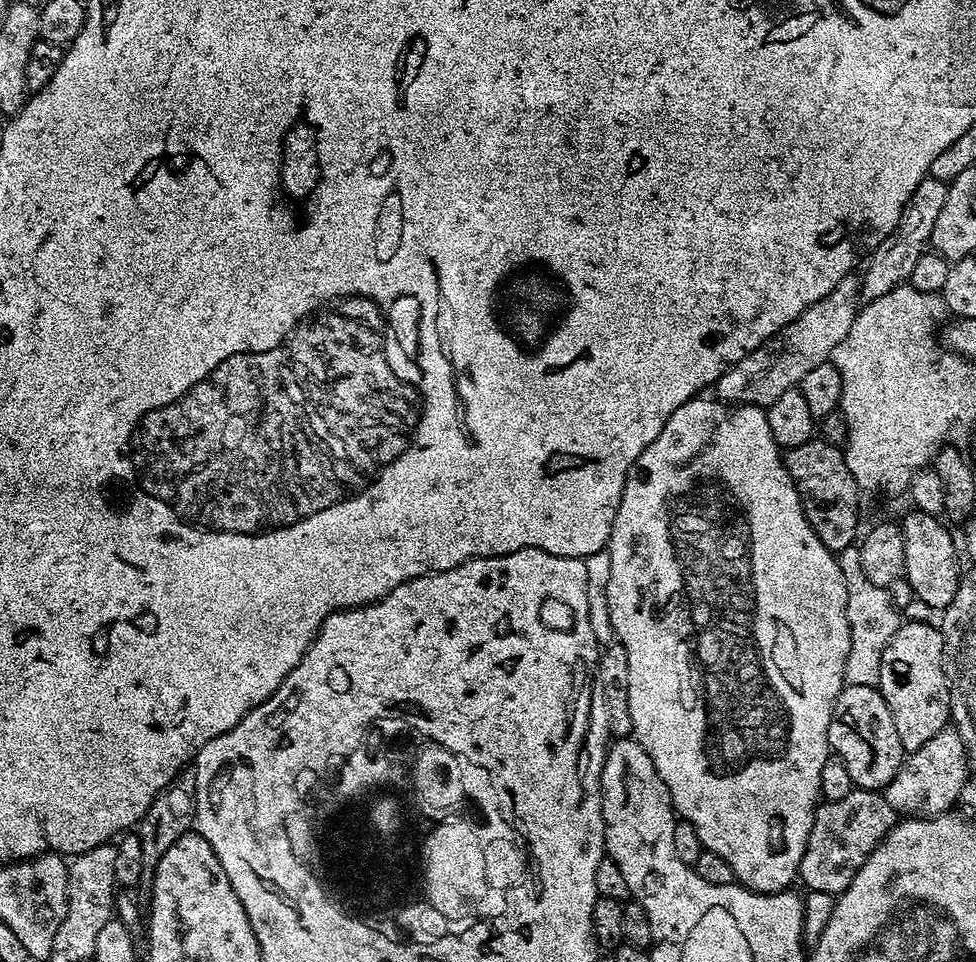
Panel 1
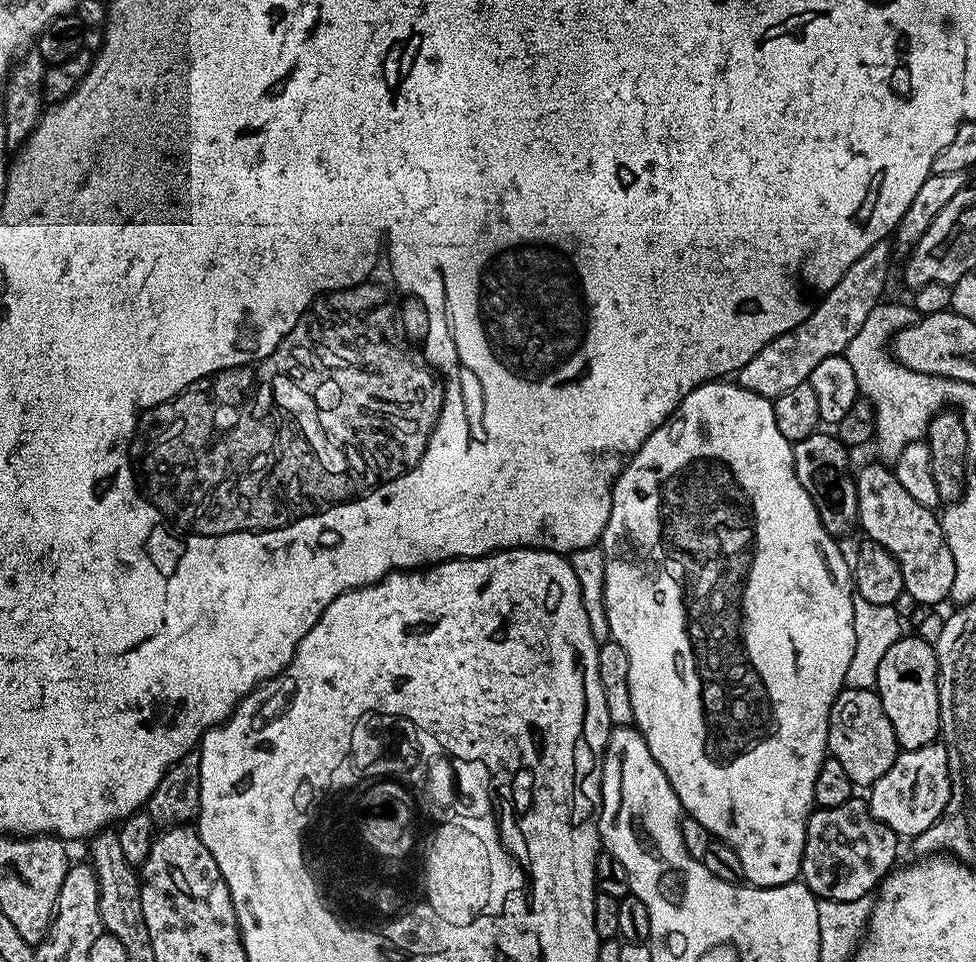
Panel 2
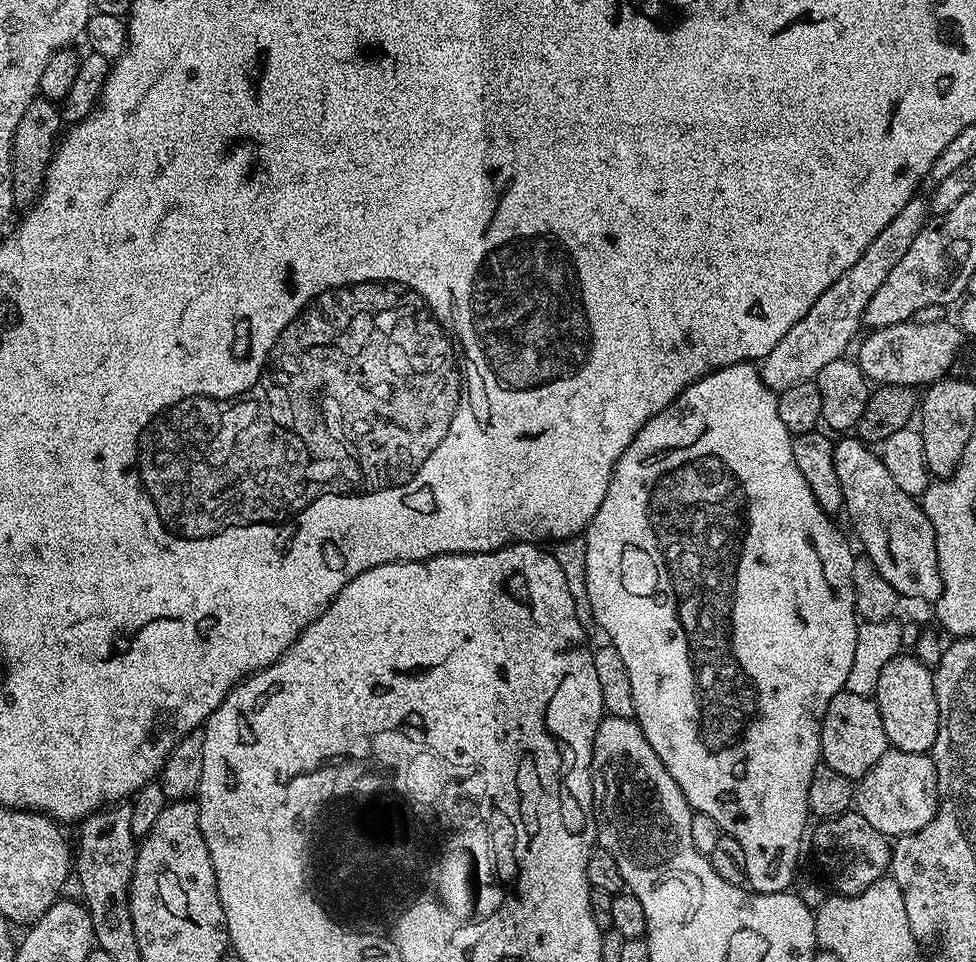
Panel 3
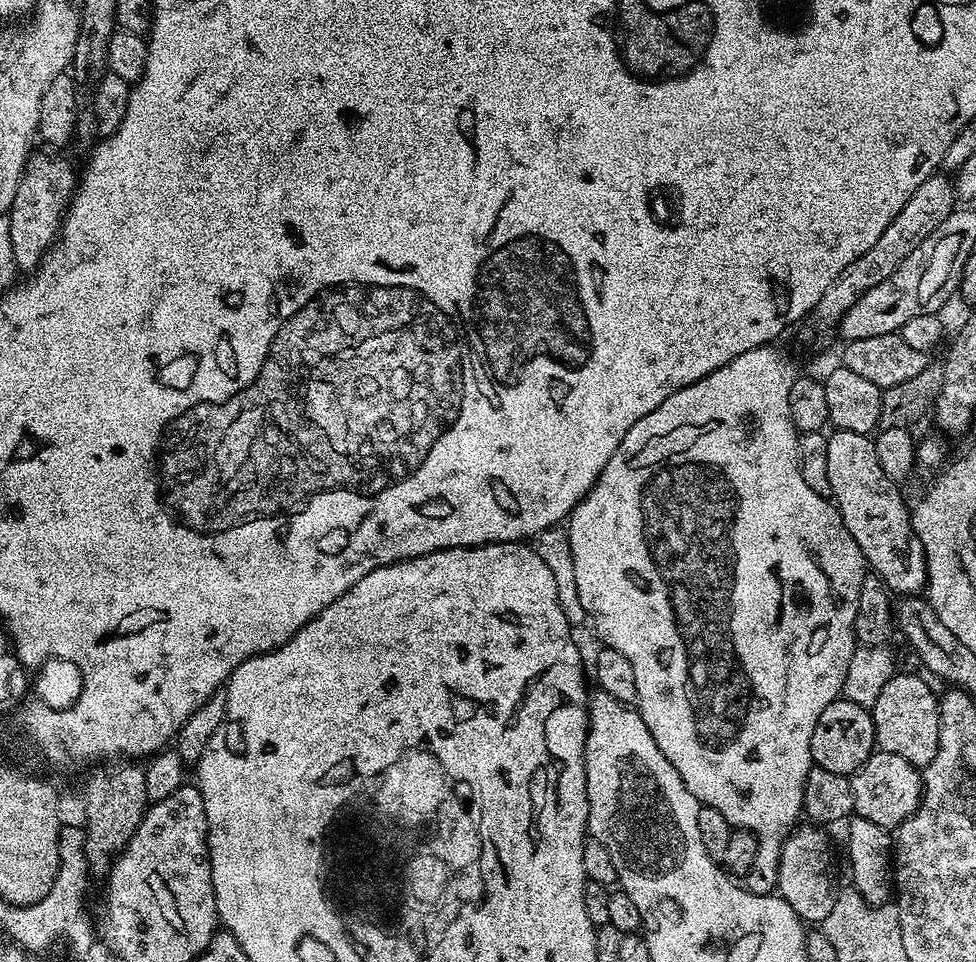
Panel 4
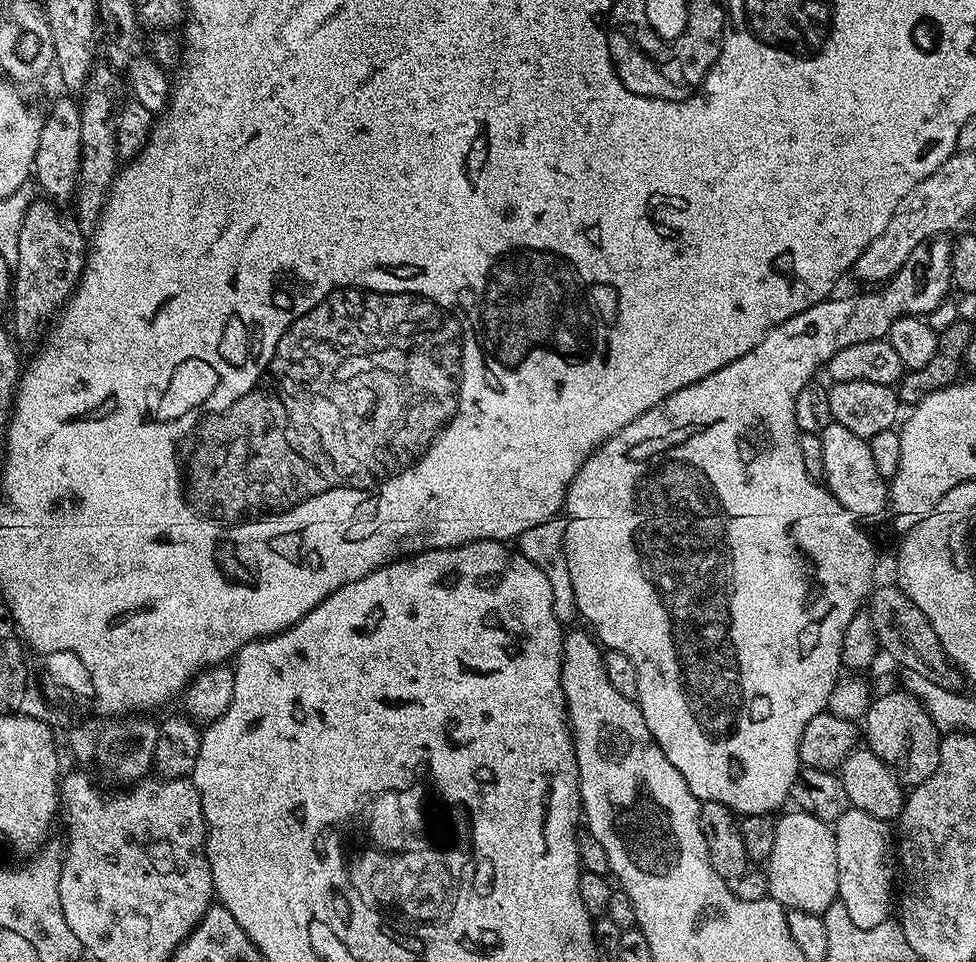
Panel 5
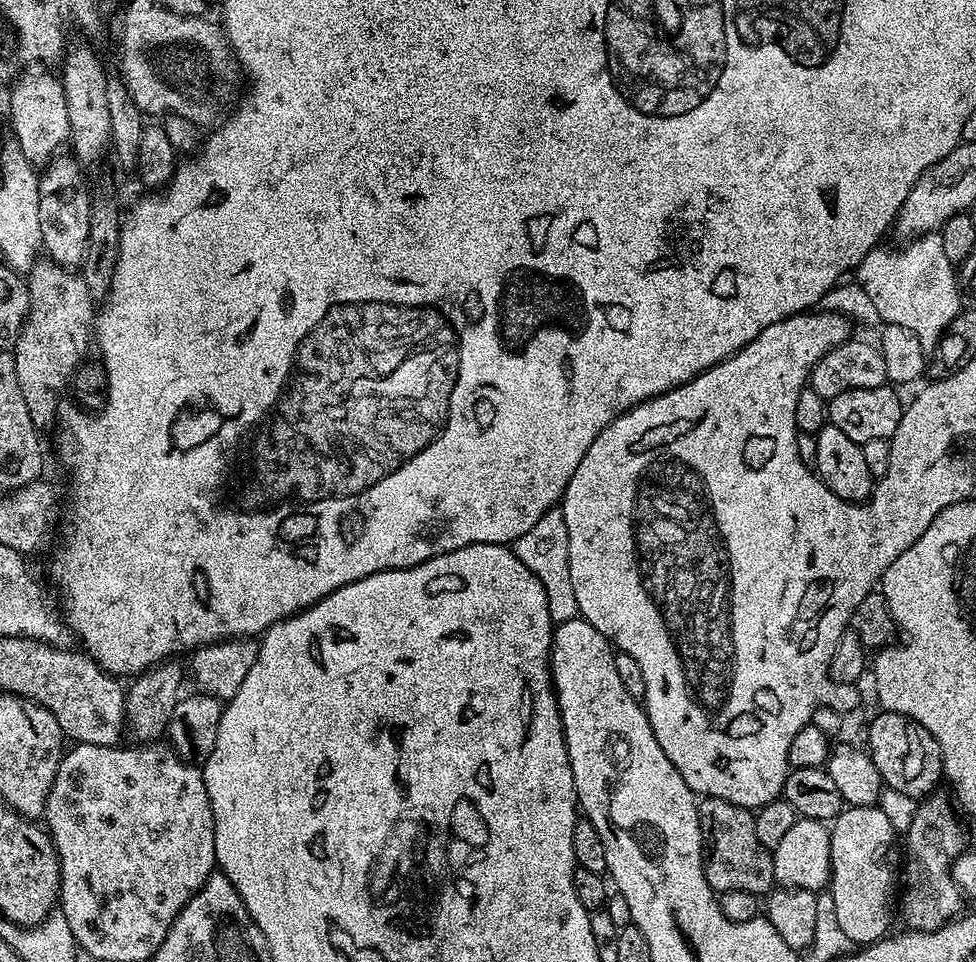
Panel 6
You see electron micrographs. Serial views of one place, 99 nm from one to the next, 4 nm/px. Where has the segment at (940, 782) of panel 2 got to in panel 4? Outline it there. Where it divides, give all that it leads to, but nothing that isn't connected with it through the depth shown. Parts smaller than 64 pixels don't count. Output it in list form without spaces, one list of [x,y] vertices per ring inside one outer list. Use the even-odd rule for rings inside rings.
[[[879,750],[873,752],[872,757],[852,773],[850,779],[854,794],[855,815],[866,818],[878,826],[894,830],[920,809],[924,794],[921,769],[906,762],[906,758],[898,758],[898,754]]]

